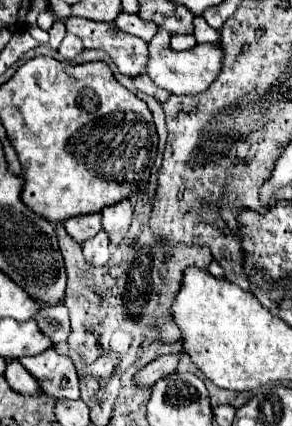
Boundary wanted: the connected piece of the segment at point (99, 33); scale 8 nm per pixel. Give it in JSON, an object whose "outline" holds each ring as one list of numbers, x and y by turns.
{"outline":[[79,17,61,19,67,33,83,39,85,49,105,51,123,75,135,77,143,73,143,63,147,59,147,43,135,35,119,31,113,23,95,23]]}

